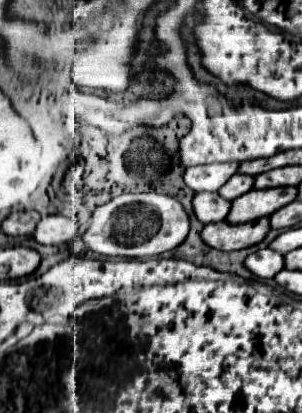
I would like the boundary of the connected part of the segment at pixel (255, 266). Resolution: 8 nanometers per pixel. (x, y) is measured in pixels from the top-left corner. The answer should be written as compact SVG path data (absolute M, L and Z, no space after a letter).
M270 248L258 250L250 256L246 256L244 268L250 270L258 278L274 278L276 272L280 272L284 268L284 256Z

